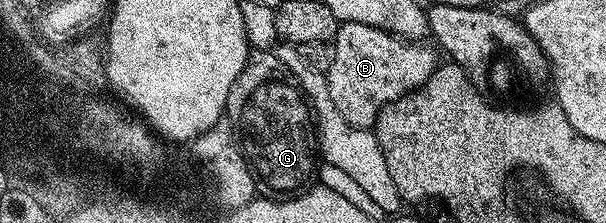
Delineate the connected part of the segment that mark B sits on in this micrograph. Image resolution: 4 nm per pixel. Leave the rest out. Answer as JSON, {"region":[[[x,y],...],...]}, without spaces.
{"region":[[[351,22],[350,24],[342,23],[337,30],[337,39],[332,41],[332,46],[335,50],[335,62],[331,62],[329,71],[325,76],[325,87],[327,89],[329,100],[333,103],[333,109],[335,109],[351,127],[365,128],[368,130],[372,129],[374,125],[376,125],[377,116],[383,108],[386,108],[391,102],[395,102],[400,96],[405,96],[409,92],[414,92],[416,88],[423,86],[431,77],[433,77],[433,71],[439,66],[439,59],[437,60],[438,53],[434,51],[432,47],[429,49],[427,45],[428,43],[425,42],[402,40],[400,36],[392,36],[391,33],[379,30],[375,26],[363,26],[363,22]]]}

